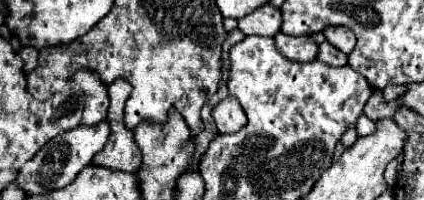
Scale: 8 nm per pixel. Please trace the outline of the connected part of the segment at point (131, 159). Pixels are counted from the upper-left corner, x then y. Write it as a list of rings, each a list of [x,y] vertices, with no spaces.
[[[116,79],[108,87],[110,107],[106,121],[110,123],[110,137],[106,147],[96,153],[96,159],[92,159],[92,165],[124,173],[134,173],[140,169],[140,149],[134,143],[134,133],[124,127],[124,101],[128,99],[130,91],[132,85],[128,85],[124,79]]]

